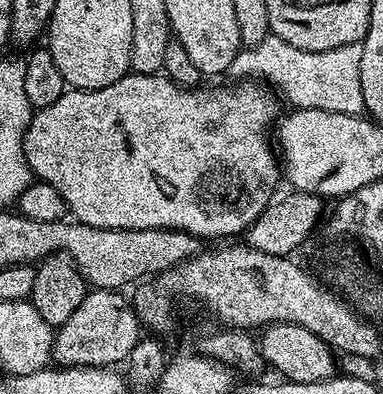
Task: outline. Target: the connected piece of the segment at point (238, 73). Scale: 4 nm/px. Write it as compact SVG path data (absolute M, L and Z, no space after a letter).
M271 33L258 45L241 48L235 60L231 61L227 73L235 81L267 79L265 81L283 97L285 95L297 109L315 108L325 112L358 115L362 114L365 108L361 75L362 55L362 42L339 46L337 49L311 51L288 45L278 35Z

